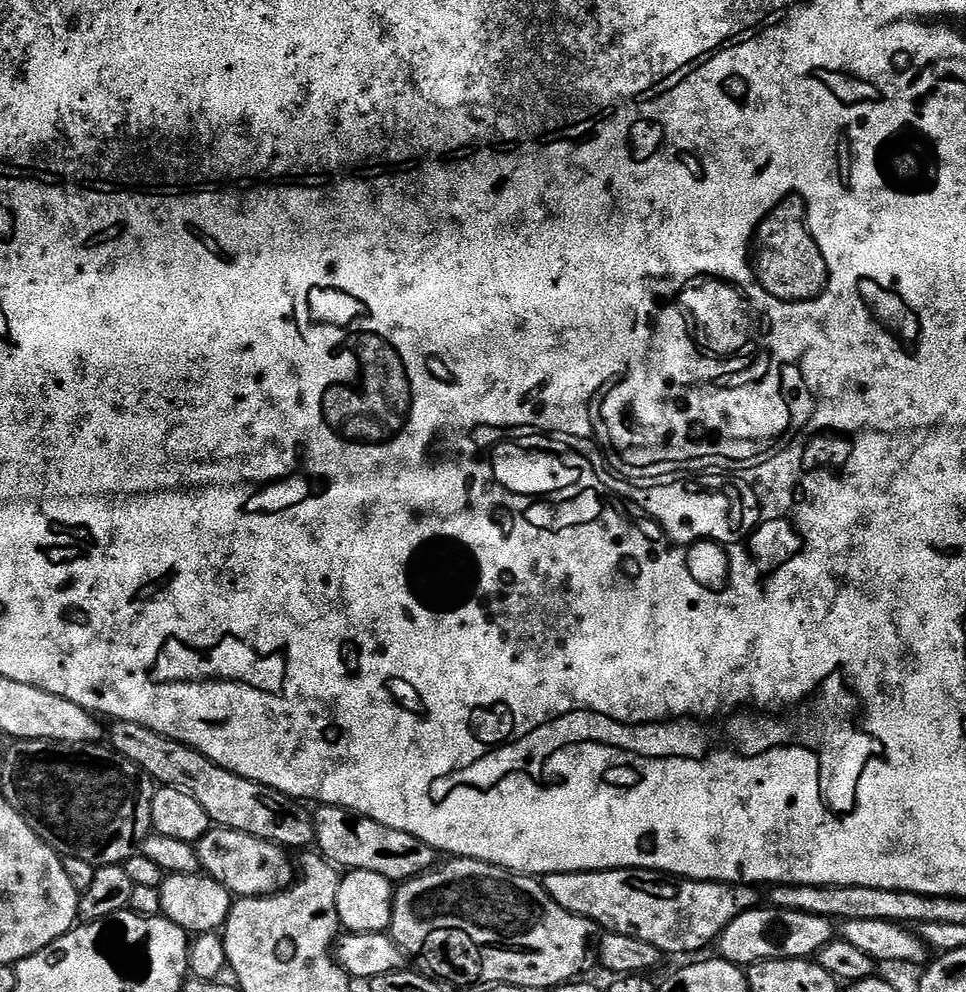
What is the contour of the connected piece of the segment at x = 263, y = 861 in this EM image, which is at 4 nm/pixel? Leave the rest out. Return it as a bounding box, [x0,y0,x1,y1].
[198,827,294,897]

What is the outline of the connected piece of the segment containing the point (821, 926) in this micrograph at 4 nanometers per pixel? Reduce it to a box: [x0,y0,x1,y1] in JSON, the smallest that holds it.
[718,906,834,966]

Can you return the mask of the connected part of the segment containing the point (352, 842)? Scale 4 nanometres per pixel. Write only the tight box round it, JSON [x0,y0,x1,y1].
[314,806,437,882]

